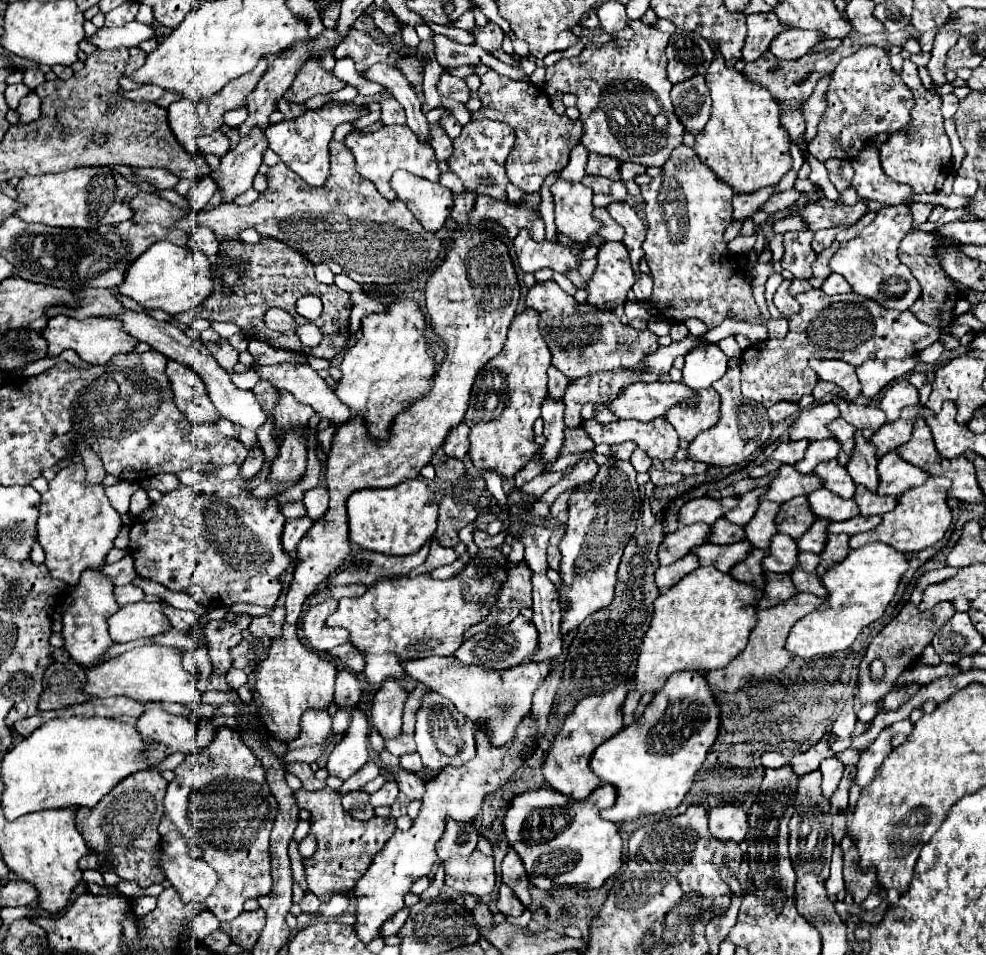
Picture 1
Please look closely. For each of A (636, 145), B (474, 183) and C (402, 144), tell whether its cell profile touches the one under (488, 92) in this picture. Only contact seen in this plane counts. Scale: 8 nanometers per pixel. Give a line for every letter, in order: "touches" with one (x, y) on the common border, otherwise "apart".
A: touches (581, 130)
B: touches (513, 143)
C: apart

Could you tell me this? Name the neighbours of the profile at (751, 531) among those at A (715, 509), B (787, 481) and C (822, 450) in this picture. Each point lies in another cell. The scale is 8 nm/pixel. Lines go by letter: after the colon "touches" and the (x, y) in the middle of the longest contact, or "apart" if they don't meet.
A: apart
B: touches (771, 501)
C: apart

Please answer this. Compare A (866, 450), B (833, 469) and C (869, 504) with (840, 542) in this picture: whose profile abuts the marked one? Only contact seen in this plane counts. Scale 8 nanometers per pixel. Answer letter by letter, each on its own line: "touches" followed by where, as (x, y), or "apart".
A: apart
B: apart
C: apart

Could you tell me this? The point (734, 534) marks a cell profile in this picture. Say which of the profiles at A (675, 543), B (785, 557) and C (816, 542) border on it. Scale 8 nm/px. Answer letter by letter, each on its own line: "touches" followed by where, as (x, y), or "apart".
A: touches (709, 532)
B: apart
C: apart

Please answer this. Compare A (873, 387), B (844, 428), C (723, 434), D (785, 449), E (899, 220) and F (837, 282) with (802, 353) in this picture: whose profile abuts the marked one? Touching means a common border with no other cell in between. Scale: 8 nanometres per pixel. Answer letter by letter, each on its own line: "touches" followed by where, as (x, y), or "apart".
A: touches (885, 359)
B: apart
C: touches (742, 392)
D: apart
E: touches (877, 303)
F: touches (834, 294)

